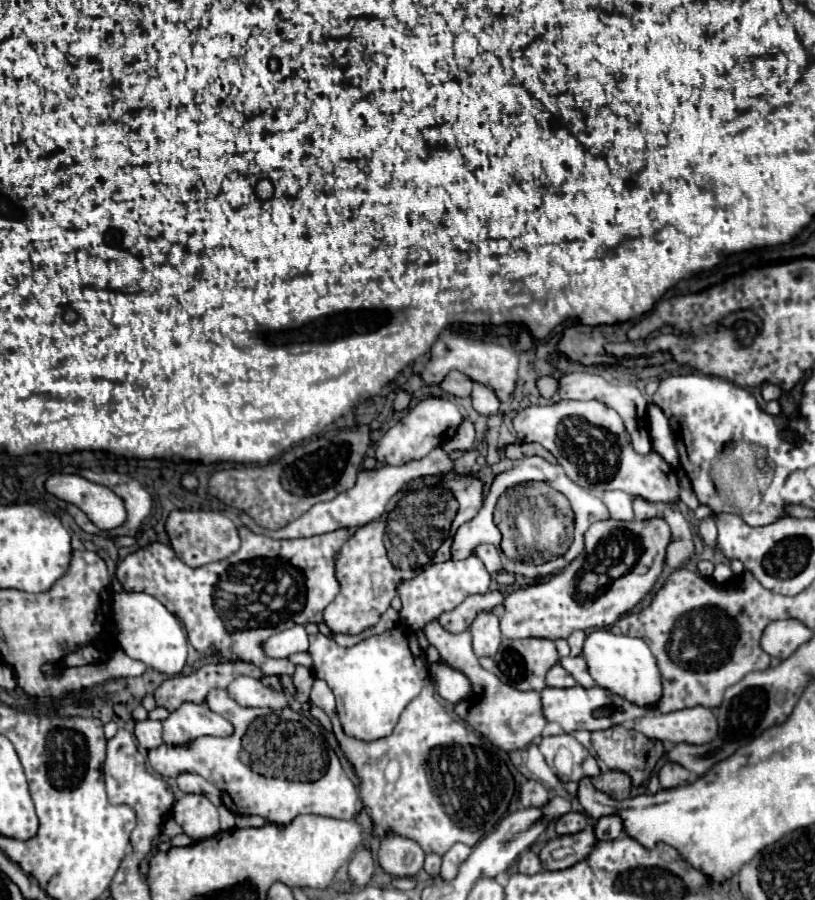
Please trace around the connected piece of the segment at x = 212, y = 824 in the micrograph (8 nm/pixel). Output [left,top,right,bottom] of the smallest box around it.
[172,795,220,841]

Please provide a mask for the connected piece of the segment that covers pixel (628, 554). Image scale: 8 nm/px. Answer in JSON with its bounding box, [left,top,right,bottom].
[500,519,670,639]

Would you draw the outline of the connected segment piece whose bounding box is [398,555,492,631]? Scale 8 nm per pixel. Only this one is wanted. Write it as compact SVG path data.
M470 555L464 561L434 563L434 565L426 567L422 573L418 573L414 579L400 583L400 587L398 587L398 595L402 601L400 625L402 627L406 625L408 631L422 629L432 619L438 619L440 613L452 611L454 607L458 607L466 597L476 595L476 593L488 593L490 583L492 583L492 577L476 555Z

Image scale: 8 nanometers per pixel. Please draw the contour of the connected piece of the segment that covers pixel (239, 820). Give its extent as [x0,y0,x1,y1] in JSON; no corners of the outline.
[236,815,266,829]

